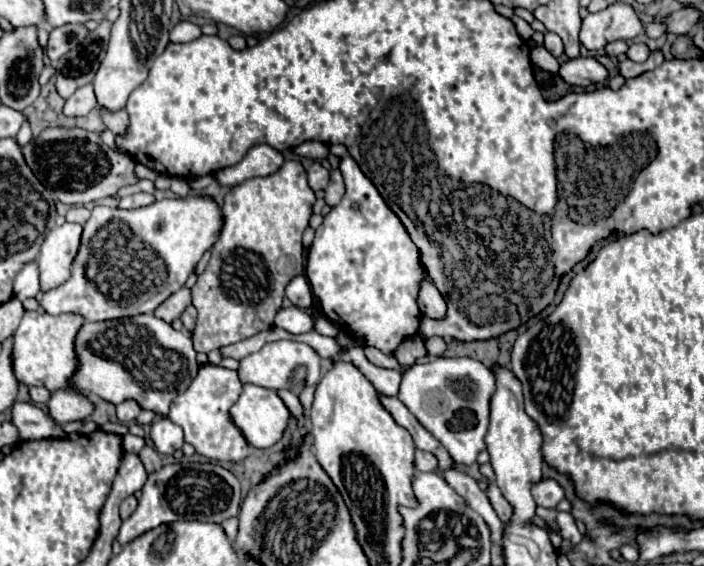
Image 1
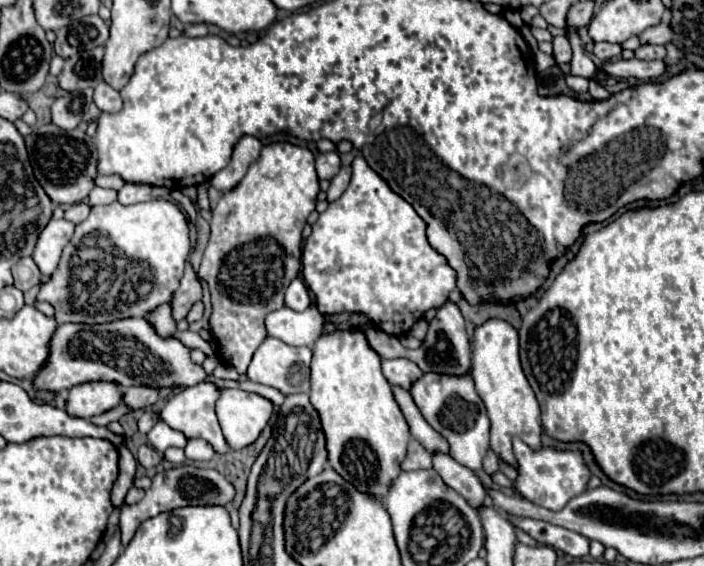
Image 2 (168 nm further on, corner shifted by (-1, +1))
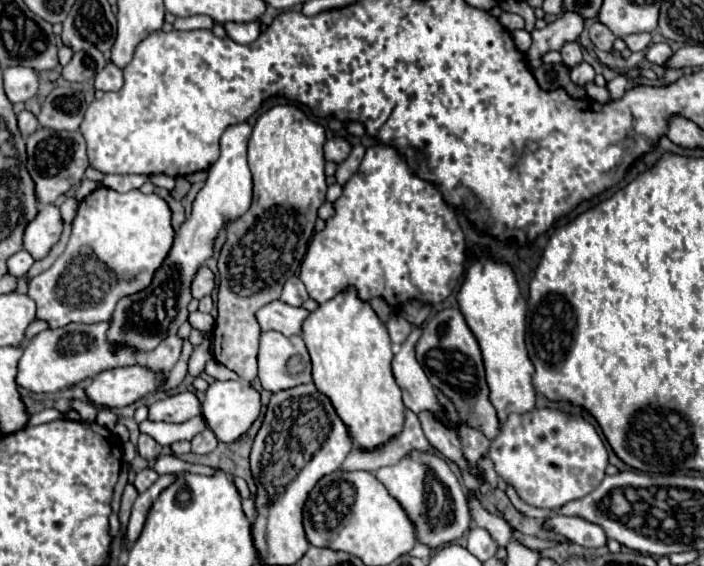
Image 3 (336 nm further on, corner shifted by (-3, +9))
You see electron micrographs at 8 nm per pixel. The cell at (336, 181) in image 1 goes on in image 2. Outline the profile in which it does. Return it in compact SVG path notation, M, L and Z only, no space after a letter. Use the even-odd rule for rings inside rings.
M341 167L341 171L331 179L331 187L327 191L327 201L333 203L335 199L339 199L343 195L343 191L347 189L351 179L351 169L349 167Z

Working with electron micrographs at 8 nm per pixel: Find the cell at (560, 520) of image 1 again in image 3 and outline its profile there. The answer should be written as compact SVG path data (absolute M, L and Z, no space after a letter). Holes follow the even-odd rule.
M553 515L551 519L547 519L545 523L547 527L551 527L555 533L559 533L561 537L567 537L583 547L603 547L607 545L607 535L603 531L601 525L597 523L589 523L581 517L567 517L567 515Z

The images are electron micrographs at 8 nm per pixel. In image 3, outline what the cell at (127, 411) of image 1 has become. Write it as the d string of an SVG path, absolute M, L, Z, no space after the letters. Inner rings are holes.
M179 335L167 337L163 339L163 343L159 343L159 347L155 347L155 351L149 351L147 355L139 355L139 363L153 371L171 371L179 359L181 345L183 339Z

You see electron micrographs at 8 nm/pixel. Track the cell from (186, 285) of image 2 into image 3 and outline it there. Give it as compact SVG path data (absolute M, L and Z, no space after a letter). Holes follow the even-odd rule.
M201 267L199 273L195 275L193 281L193 297L201 299L205 295L211 295L211 291L215 289L215 275L209 267Z

